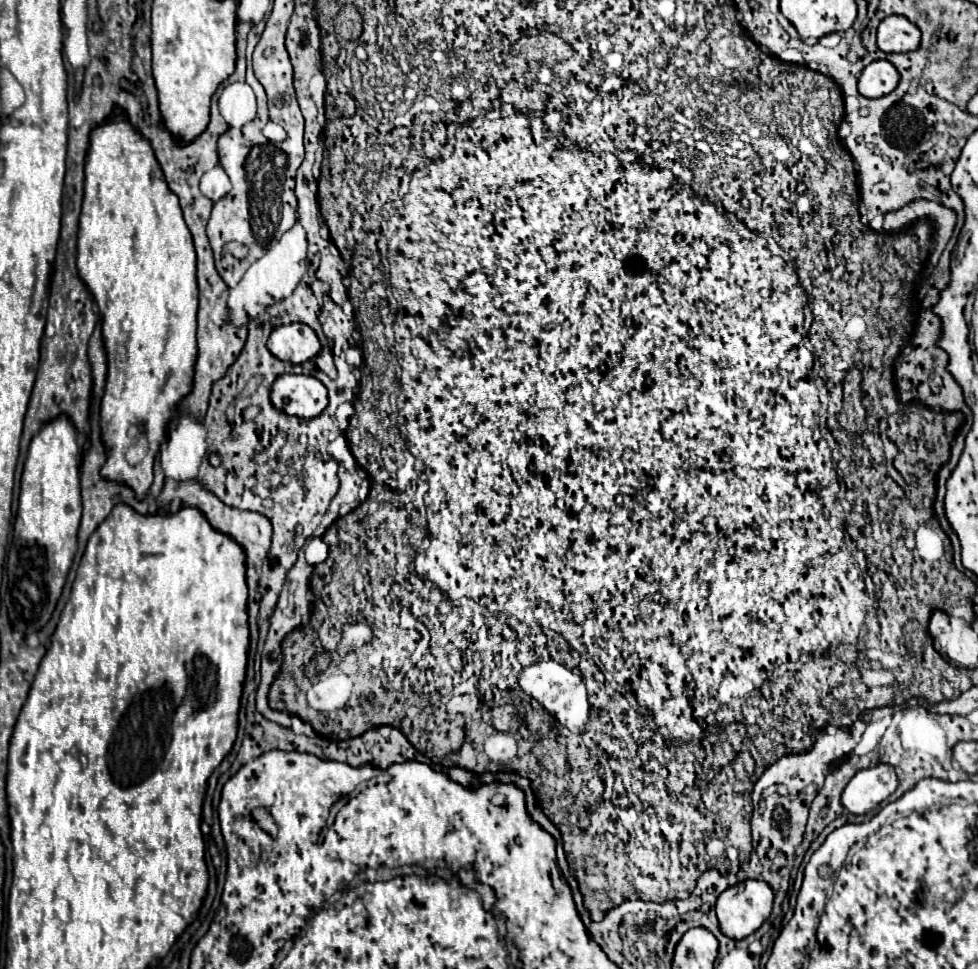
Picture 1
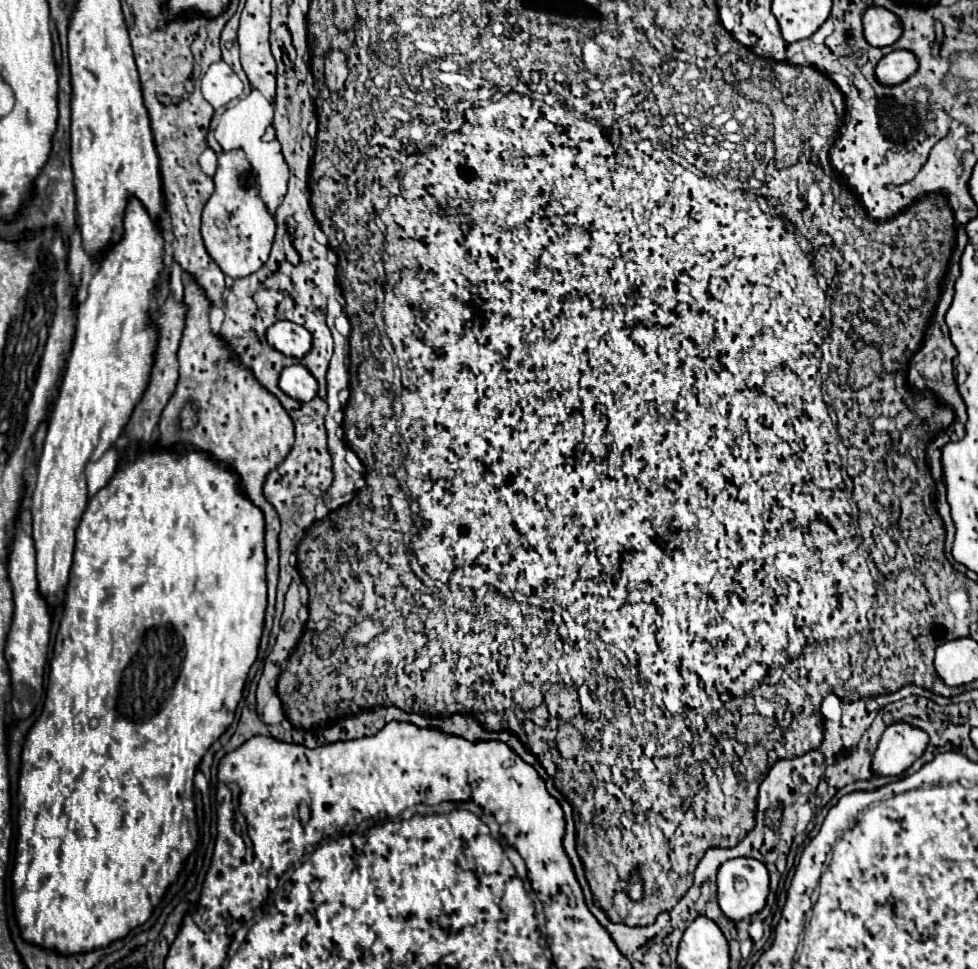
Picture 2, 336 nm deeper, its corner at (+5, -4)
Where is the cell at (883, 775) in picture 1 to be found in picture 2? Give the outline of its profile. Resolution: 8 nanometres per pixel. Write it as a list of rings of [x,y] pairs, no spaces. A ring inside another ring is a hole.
[[[891,724],[873,754],[873,776],[901,776],[927,748],[929,736],[909,724]]]

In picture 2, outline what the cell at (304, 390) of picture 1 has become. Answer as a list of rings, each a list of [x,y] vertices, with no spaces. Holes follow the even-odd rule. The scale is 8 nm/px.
[[[293,364],[281,372],[279,388],[299,402],[311,402],[317,396],[317,380],[301,364]]]

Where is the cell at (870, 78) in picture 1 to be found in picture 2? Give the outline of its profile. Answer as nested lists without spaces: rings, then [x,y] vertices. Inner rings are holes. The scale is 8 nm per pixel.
[[[895,50],[883,56],[875,68],[875,76],[883,86],[905,82],[917,70],[917,58],[909,50]]]

